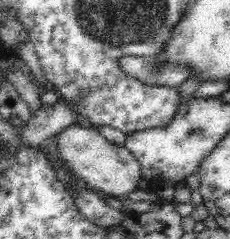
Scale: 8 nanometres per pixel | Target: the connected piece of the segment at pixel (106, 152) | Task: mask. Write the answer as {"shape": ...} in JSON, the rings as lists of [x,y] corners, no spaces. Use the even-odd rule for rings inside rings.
{"shape":[[[76,123],[60,134],[56,134],[55,143],[57,143],[62,164],[73,177],[84,181],[86,188],[104,196],[124,200],[125,196],[132,193],[134,189],[138,189],[140,180],[143,179],[140,165],[132,152],[125,147],[108,142],[95,127],[87,129]]]}

